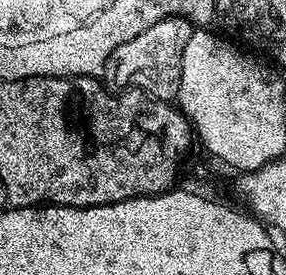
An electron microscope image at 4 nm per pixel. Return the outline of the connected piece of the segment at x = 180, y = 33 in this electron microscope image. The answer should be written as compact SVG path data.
M165 18L160 24L152 24L140 36L120 44L112 56L108 56L104 71L104 82L111 91L138 90L157 98L159 102L170 102L177 99L180 88L180 72L184 64L184 48L192 40L195 23L186 18Z

